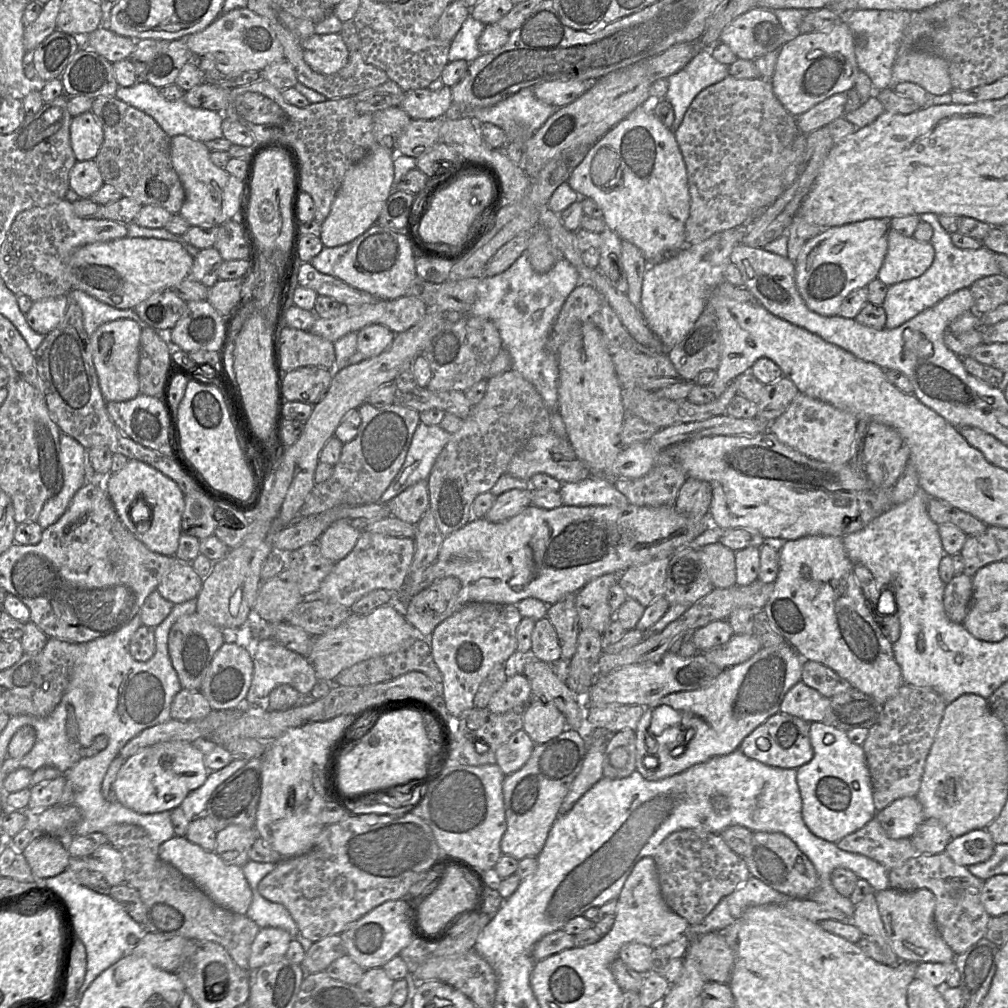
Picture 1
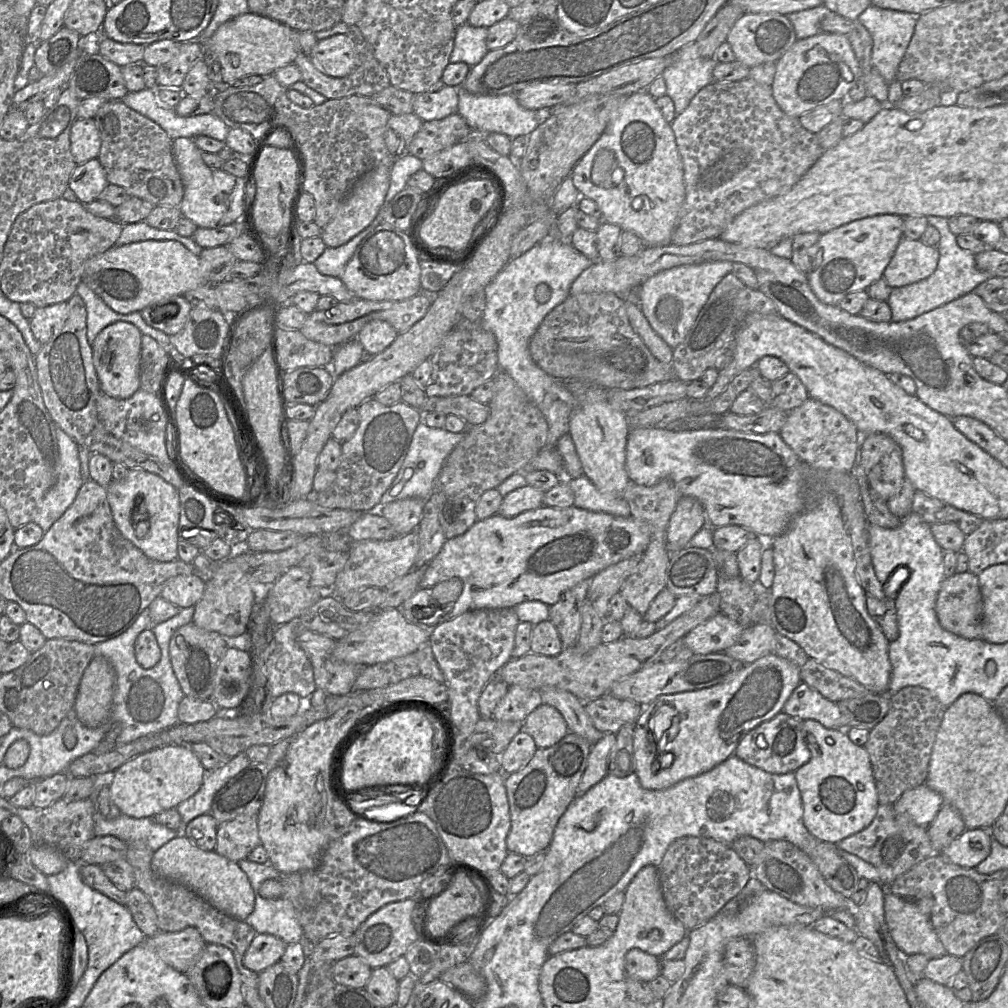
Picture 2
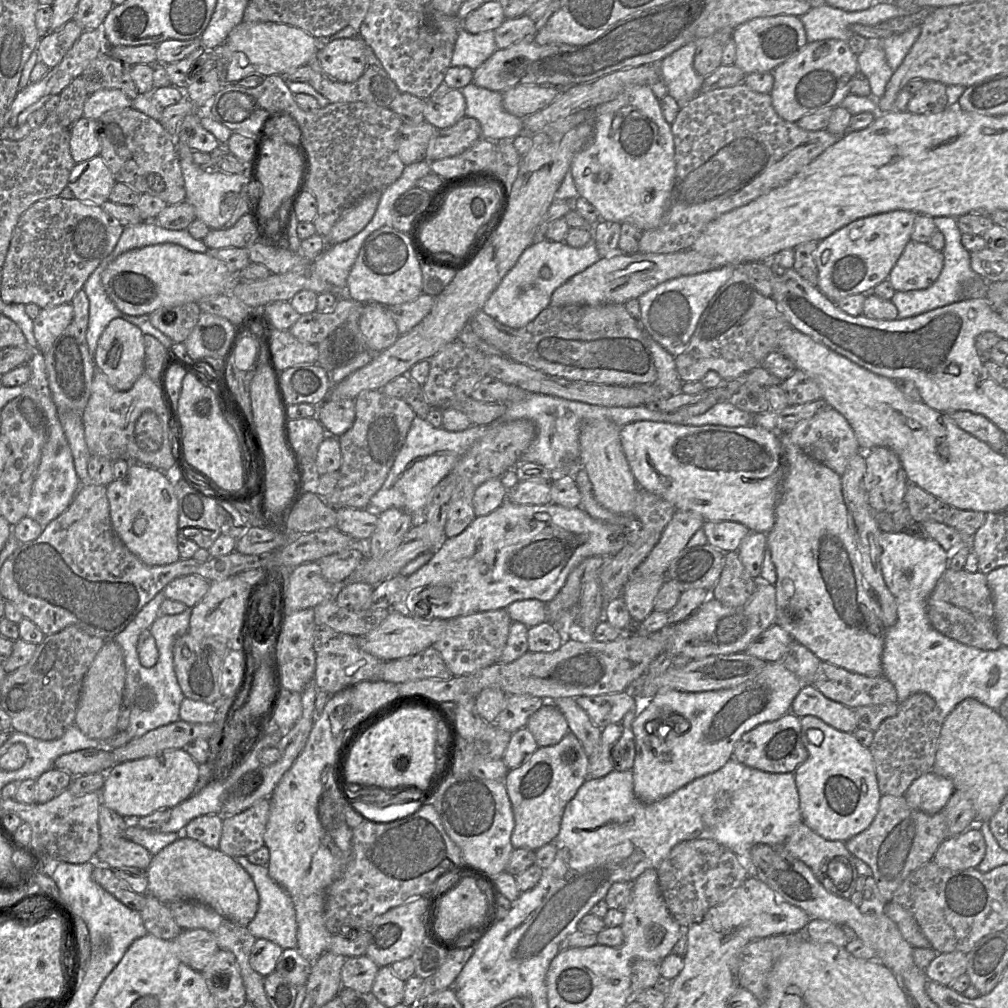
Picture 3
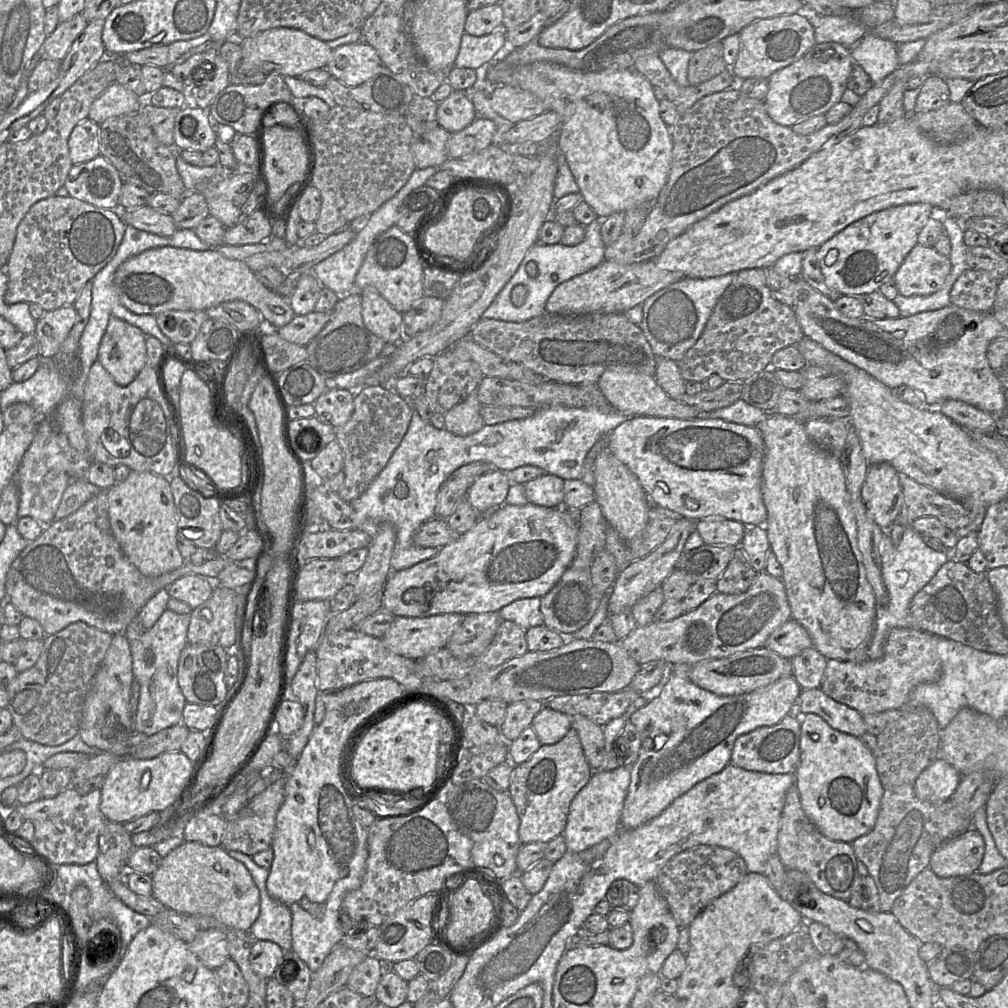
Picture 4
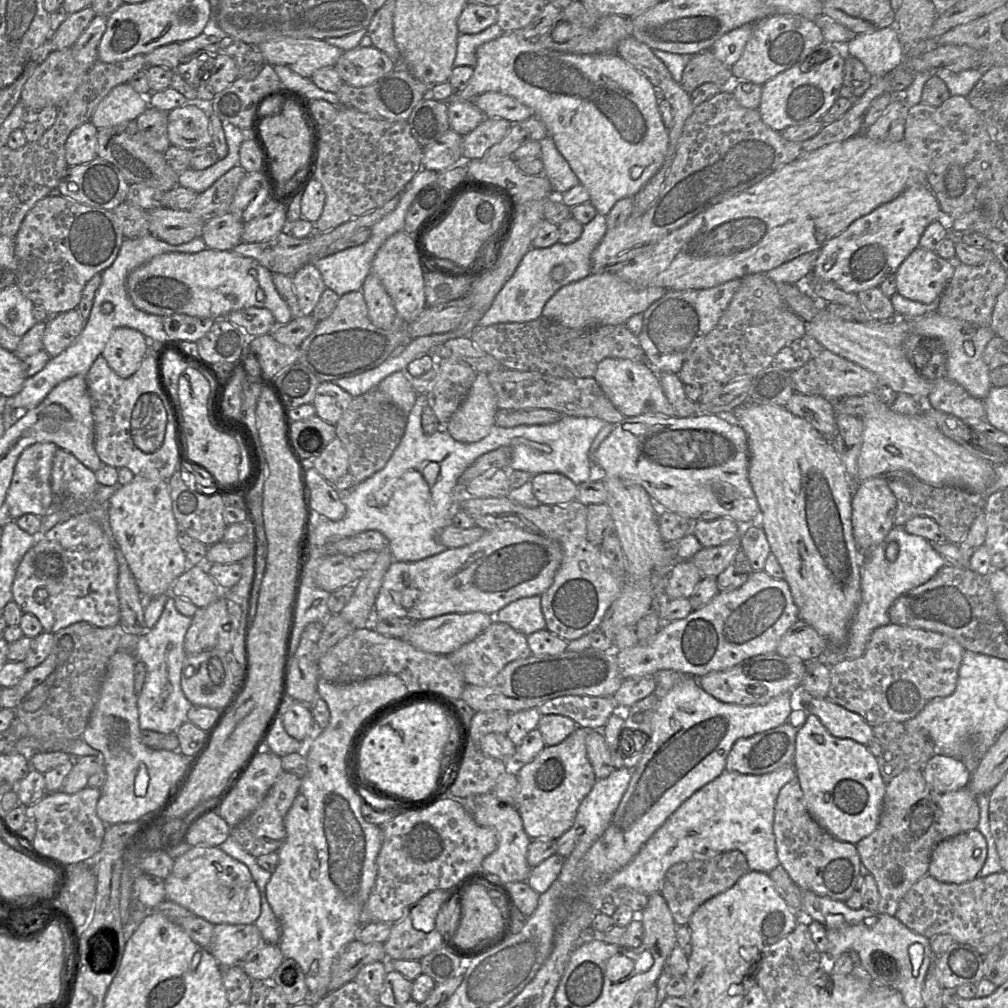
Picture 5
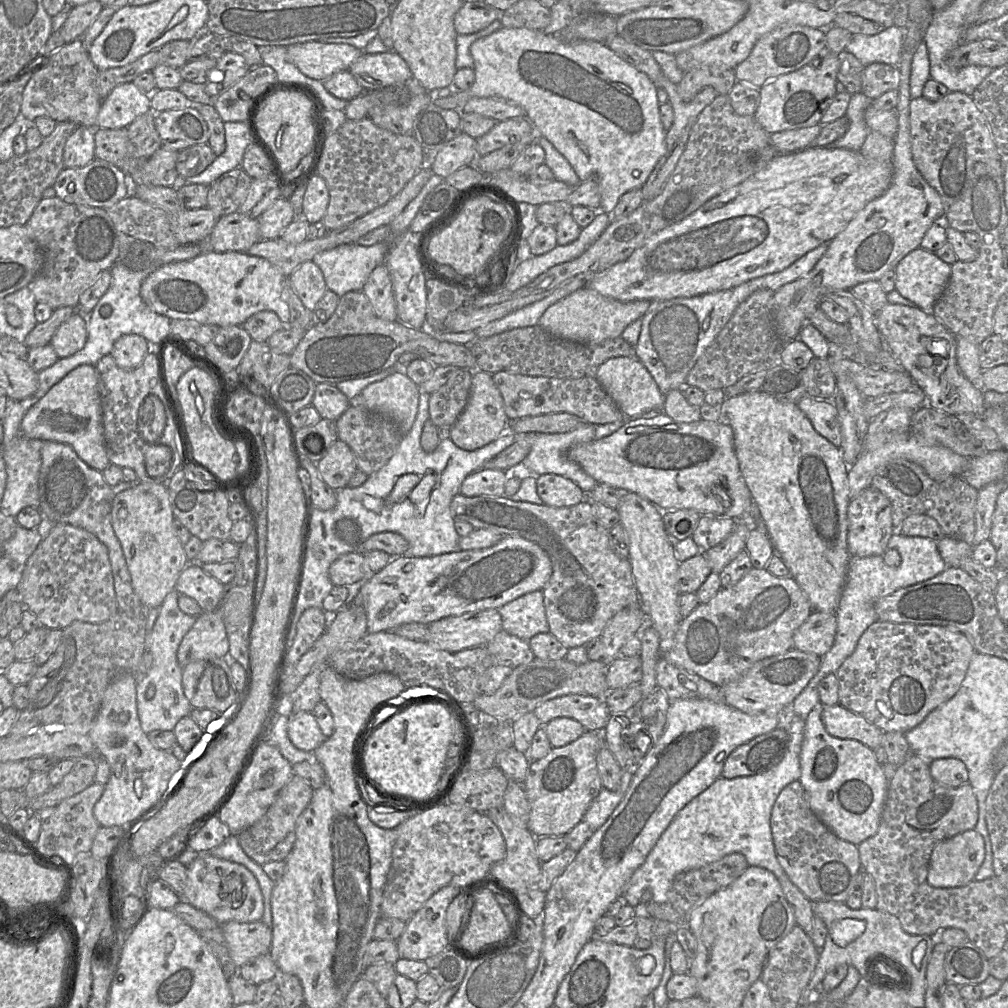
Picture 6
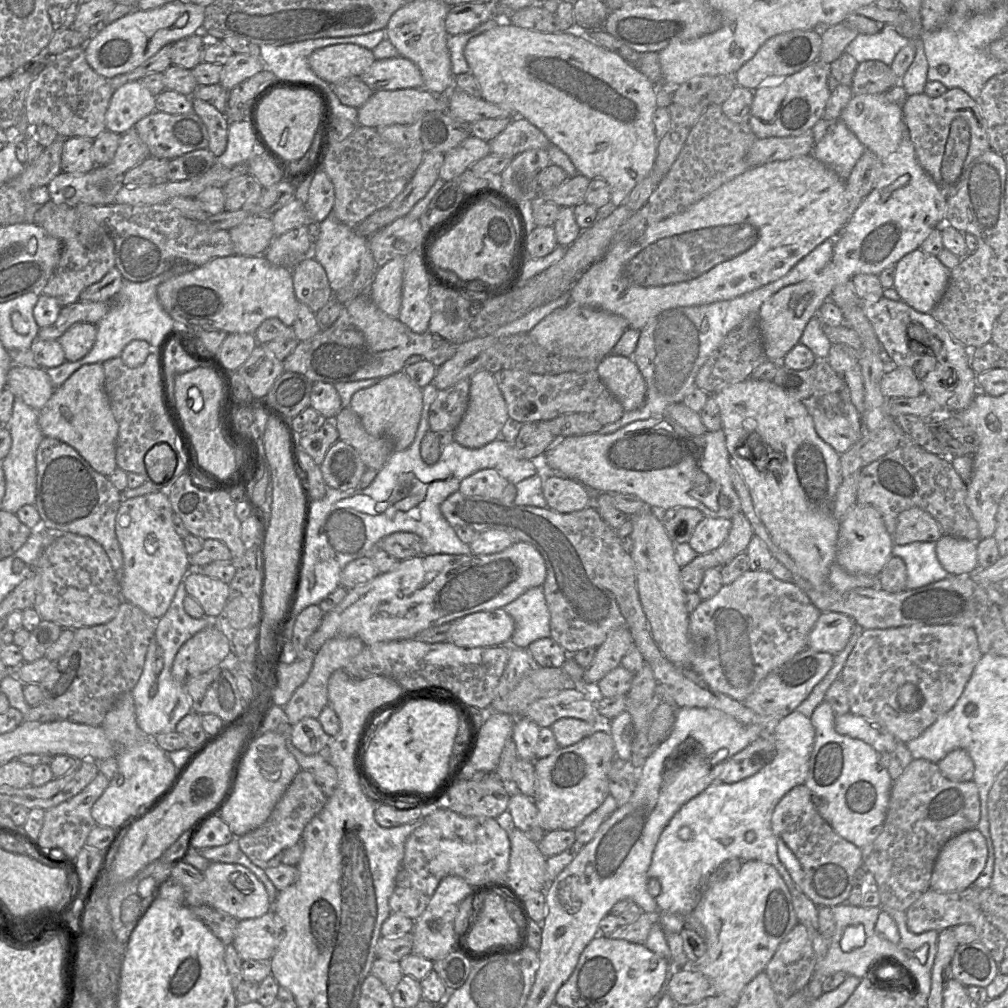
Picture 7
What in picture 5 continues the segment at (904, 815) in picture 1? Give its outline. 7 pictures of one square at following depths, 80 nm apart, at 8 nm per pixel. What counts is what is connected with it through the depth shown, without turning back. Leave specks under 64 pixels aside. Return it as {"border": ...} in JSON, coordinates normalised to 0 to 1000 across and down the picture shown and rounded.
{"border":[[[928,747],[916,760],[919,777],[929,786],[938,787],[959,781],[962,765],[950,752]]]}

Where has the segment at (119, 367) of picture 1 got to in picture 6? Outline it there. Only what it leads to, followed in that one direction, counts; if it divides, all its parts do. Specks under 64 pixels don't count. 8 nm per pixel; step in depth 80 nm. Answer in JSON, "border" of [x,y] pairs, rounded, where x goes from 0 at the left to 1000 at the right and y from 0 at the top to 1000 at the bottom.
{"border":[[[124,331],[117,335],[109,352],[117,364],[131,367],[138,363],[147,351],[147,338],[136,331]]]}

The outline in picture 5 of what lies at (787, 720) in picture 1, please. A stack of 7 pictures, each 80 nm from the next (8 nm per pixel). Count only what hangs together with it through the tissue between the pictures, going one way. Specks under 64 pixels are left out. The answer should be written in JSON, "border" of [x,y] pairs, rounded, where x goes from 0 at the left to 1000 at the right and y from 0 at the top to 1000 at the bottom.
{"border":[[[779,716],[770,722],[732,733],[722,748],[719,764],[735,768],[756,769],[786,759],[789,751],[791,726],[790,721]]]}

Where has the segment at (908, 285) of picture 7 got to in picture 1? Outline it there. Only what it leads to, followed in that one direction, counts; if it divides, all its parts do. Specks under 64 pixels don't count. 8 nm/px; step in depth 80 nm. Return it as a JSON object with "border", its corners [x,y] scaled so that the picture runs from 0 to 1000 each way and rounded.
{"border":[[[883,226],[881,248],[870,276],[883,284],[914,274],[925,263],[928,247],[923,240],[914,240]]]}

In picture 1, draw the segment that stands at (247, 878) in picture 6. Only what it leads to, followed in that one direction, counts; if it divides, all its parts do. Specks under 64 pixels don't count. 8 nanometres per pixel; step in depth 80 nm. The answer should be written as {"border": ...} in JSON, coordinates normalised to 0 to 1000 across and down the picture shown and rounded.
{"border":[[[173,829],[158,839],[158,850],[169,856],[199,881],[214,897],[243,908],[250,895],[250,884],[239,860],[223,856],[212,844],[204,844],[185,830]]]}

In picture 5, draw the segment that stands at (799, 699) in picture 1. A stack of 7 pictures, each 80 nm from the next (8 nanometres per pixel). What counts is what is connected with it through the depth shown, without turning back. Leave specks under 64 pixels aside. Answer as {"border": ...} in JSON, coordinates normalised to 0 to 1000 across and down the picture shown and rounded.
{"border":[[[801,692],[799,704],[813,712],[823,728],[860,739],[867,733],[866,720],[855,710],[842,705],[821,692]]]}

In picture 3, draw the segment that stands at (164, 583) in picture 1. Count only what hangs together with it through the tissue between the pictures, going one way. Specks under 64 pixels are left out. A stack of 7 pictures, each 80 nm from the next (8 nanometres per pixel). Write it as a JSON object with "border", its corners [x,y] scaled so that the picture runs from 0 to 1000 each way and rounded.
{"border":[[[195,570],[180,571],[170,576],[163,584],[164,592],[192,602],[205,589],[208,577]]]}

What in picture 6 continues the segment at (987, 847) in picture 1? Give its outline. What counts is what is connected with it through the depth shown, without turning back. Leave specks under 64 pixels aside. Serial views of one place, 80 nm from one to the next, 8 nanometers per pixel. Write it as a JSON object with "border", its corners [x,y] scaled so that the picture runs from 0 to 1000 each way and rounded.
{"border":[[[968,822],[933,834],[926,842],[920,876],[928,881],[950,881],[964,875],[977,851],[977,835]]]}

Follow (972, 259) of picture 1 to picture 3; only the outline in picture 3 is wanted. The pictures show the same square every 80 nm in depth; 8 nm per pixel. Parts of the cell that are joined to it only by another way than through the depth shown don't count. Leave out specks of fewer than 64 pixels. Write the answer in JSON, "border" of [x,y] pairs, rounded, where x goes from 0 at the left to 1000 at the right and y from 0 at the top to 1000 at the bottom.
{"border":[[[926,215],[929,225],[938,235],[938,244],[935,248],[937,253],[937,264],[930,278],[919,287],[904,289],[889,289],[883,299],[891,308],[891,316],[902,315],[912,312],[933,306],[943,301],[954,298],[954,282],[970,275],[964,268],[962,250],[954,243],[954,230],[950,226],[950,215]]]}

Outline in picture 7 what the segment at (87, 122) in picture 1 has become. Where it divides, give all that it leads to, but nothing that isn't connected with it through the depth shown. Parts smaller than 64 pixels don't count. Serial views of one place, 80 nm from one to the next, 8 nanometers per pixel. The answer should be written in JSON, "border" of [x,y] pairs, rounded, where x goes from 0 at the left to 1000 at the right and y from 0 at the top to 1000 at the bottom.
{"border":[[[84,136],[65,137],[62,146],[61,170],[66,172],[86,172],[94,165],[91,141]]]}

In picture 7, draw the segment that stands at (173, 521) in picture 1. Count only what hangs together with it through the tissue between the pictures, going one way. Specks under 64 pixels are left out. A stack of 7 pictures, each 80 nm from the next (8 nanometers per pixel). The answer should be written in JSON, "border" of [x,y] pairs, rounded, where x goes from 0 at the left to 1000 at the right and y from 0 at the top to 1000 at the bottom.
{"border":[[[159,486],[122,496],[114,516],[114,529],[122,551],[122,567],[119,580],[121,594],[138,603],[154,615],[167,605],[179,577],[187,568],[188,551],[182,536],[174,528],[171,518],[172,506],[166,487]]]}

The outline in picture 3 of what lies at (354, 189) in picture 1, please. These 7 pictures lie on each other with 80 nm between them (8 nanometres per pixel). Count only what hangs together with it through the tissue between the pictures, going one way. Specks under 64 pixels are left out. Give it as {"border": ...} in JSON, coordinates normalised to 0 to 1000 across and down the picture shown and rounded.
{"border":[[[369,190],[342,209],[325,232],[325,242],[341,240],[360,228],[373,210],[378,191]]]}

